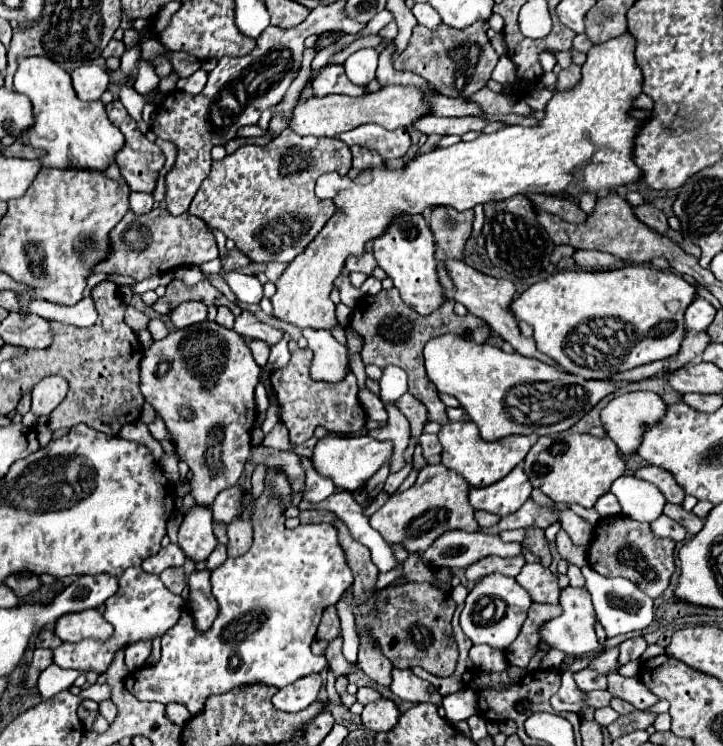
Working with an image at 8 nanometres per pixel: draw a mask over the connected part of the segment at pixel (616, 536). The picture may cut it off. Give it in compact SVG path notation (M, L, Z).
M609 516L601 518L593 530L593 540L589 544L589 566L601 576L627 578L635 582L647 596L659 598L667 586L669 578L675 572L675 542L671 538L659 538L651 532L649 524L635 522L627 516Z

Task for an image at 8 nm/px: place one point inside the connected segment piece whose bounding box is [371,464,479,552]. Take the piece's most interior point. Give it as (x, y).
(436, 503)

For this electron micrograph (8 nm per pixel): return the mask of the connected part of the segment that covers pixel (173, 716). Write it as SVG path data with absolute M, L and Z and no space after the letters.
M167 704L165 710L167 710L167 718L171 722L179 722L179 726L183 726L191 718L191 714L187 712L187 708L183 708L179 704Z

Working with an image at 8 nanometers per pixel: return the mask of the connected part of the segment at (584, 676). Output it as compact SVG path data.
M581 670L575 674L575 682L581 690L607 690L607 678L595 670Z

